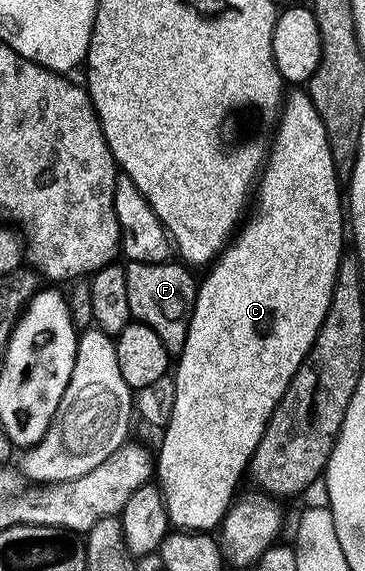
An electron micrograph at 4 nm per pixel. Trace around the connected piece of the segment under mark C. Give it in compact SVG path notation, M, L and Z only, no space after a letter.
M292 91L285 96L282 108L278 114L278 124L270 141L268 160L254 189L254 208L247 214L246 220L239 226L238 232L225 245L220 256L211 262L204 281L199 282L196 291L196 302L190 319L190 331L186 335L184 349L178 355L174 365L174 380L176 382L176 398L174 399L173 415L167 426L162 429L164 438L160 441L160 454L154 457L154 477L160 486L160 494L164 497L164 506L168 512L168 523L176 531L212 531L223 522L228 513L228 507L237 496L236 484L240 476L245 476L254 451L266 431L266 423L278 407L286 387L290 387L290 379L298 371L302 359L310 351L322 323L326 319L326 311L332 302L332 292L336 282L336 272L340 270L340 259L345 256L344 237L346 241L346 213L342 208L342 181L336 171L334 155L330 155L330 139L311 97L304 91Z

